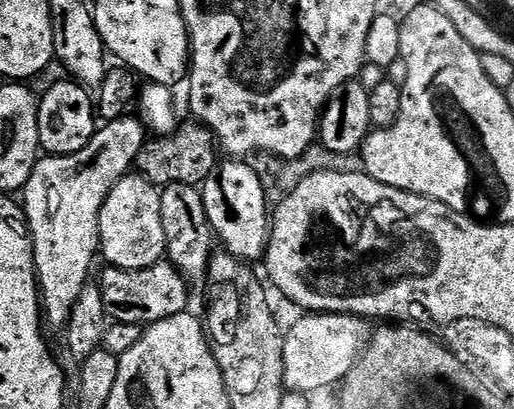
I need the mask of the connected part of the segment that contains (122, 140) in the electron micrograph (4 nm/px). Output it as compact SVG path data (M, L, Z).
M129 115L108 120L103 126L96 128L94 135L91 136L91 142L81 151L64 157L47 155L42 158L44 161L36 160L29 179L21 190L24 209L22 212L25 214L31 248L35 250L35 276L41 298L41 313L46 324L48 321L57 331L62 330L66 325L71 308L77 301L83 286L88 282L87 275L91 271L91 260L97 257L101 207L112 187L132 172L145 140L142 127Z

